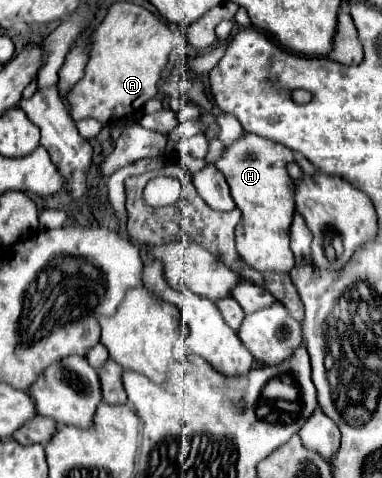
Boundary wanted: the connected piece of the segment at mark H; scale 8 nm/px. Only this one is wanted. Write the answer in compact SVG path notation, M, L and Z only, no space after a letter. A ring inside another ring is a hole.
M244 132L242 140L238 140L238 144L230 146L224 156L216 162L216 166L224 172L230 190L232 190L232 198L236 202L236 206L242 212L242 220L236 226L236 250L242 256L242 260L252 266L258 272L290 272L294 268L294 254L290 250L290 226L292 226L292 218L294 218L294 186L292 180L286 172L286 164L292 162L292 150L270 142L266 138L260 138L256 134Z

